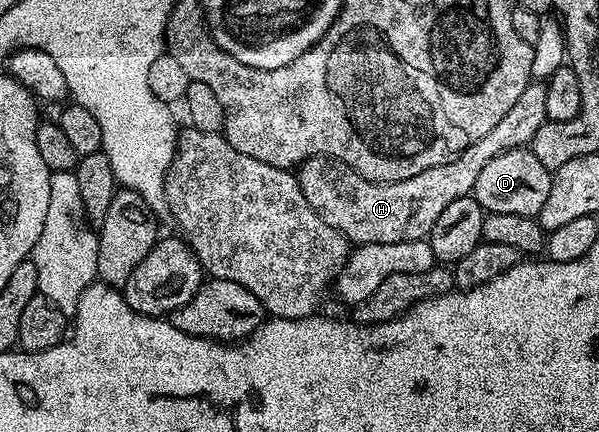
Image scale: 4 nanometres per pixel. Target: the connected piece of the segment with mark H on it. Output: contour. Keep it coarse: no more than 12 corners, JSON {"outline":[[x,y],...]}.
{"outline":[[546,81],[451,162],[370,182],[335,158],[298,167],[305,200],[351,244],[421,240],[485,164],[530,147]]}

